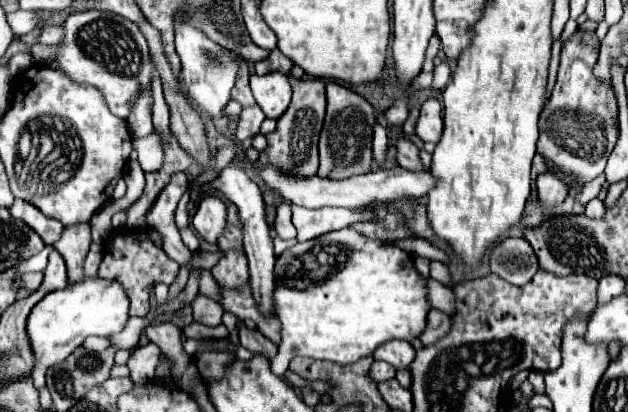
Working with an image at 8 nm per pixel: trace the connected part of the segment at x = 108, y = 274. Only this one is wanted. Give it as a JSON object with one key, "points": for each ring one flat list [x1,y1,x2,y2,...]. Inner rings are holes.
{"points":[[116,230,108,236,108,240,104,242,104,258,102,258,98,276,104,280,116,280,124,288,124,292,130,300,130,316,146,316,150,312,148,288,158,282,172,284,180,266,174,260,170,260,166,256,166,252,162,248,158,248,152,240,124,238,124,236,132,236,132,234,134,234,132,230]]}

